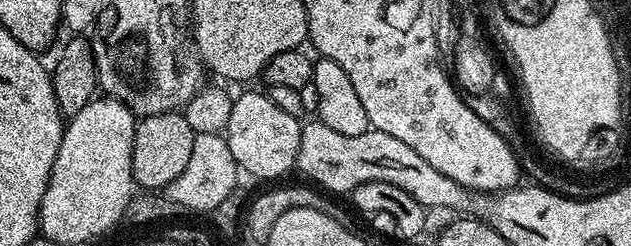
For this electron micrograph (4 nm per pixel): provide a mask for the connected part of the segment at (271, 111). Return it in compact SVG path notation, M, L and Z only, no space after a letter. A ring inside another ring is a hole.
M262 90L247 91L244 95L235 95L229 113L229 125L225 132L225 138L229 145L229 153L233 153L233 161L238 165L240 172L256 175L259 179L271 179L267 181L279 181L287 170L297 164L297 153L301 145L300 120L289 117L282 109L273 105L273 101Z

